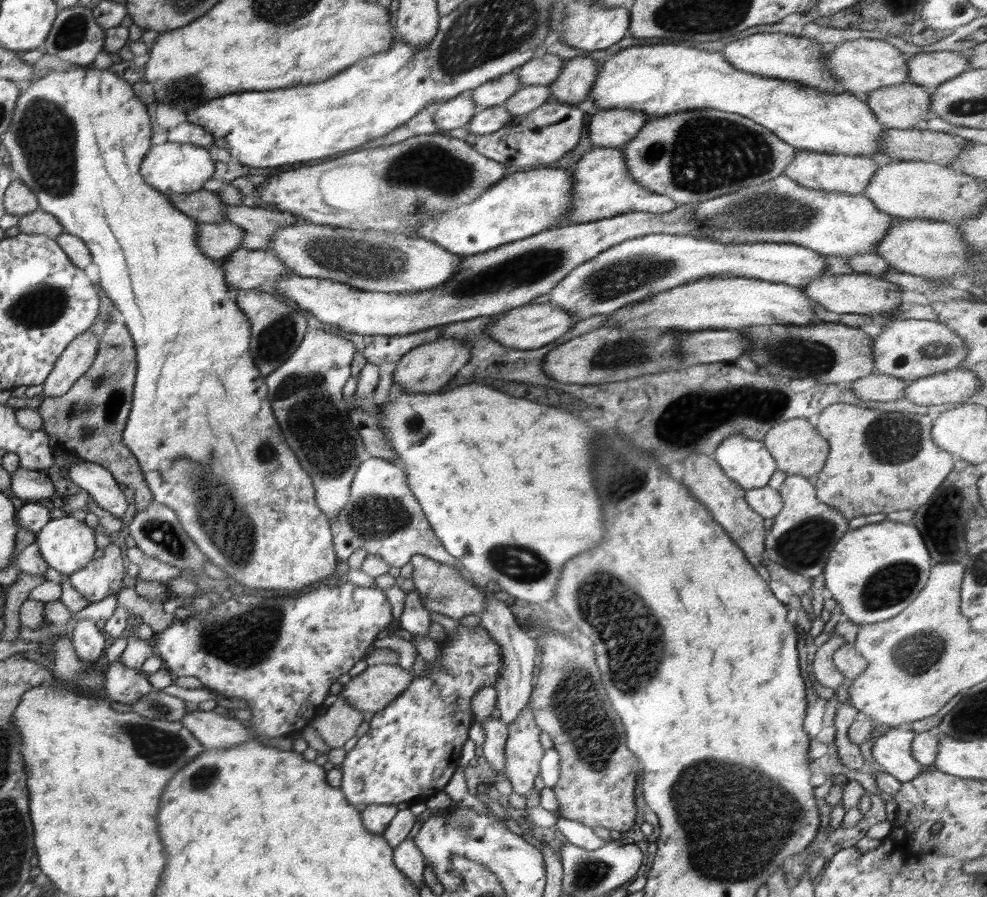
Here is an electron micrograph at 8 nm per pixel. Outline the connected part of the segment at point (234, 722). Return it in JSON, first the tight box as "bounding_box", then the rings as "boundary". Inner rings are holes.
{"bounding_box":[180,708,254,750],"boundary":[[[197,708],[188,710],[180,722],[192,731],[192,735],[205,748],[226,750],[236,744],[254,740],[252,733],[245,728],[242,721],[237,718],[230,719],[225,713],[220,714],[216,710],[202,711]]]}

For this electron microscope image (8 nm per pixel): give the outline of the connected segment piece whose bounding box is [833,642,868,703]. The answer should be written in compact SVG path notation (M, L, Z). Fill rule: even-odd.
M848 642L834 652L833 661L843 676L842 684L838 688L834 688L835 696L840 703L848 702L847 690L854 678L858 678L866 670L868 661L856 652L852 643Z

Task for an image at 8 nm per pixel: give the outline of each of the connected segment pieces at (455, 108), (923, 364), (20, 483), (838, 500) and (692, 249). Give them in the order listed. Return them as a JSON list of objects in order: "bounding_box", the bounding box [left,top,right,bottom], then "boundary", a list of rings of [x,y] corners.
[{"bounding_box":[434,95,474,132],"boundary":[[[462,95],[455,96],[444,101],[438,112],[434,113],[434,124],[438,132],[446,132],[466,126],[474,115],[474,102],[472,98],[465,98]]]},{"bounding_box":[872,319,968,382],"boundary":[[[904,319],[890,321],[882,331],[872,337],[874,373],[896,376],[910,382],[920,377],[958,369],[968,357],[968,348],[962,336],[956,336],[946,324],[928,319]]]},{"bounding_box":[11,466,57,501],"boundary":[[[21,466],[12,473],[11,490],[23,500],[39,501],[57,495],[54,484],[44,470],[28,470]]]},{"bounding_box":[815,404,955,520],"boundary":[[[830,404],[818,416],[815,429],[829,444],[829,456],[824,468],[818,472],[815,492],[818,501],[837,508],[846,520],[860,514],[890,514],[896,510],[918,510],[940,484],[949,476],[955,464],[950,452],[939,448],[931,438],[934,425],[932,416],[922,416],[907,409],[886,412],[854,406],[854,404]]]},{"bounding_box":[549,234,827,322],"boundary":[[[647,234],[615,244],[578,265],[552,288],[549,303],[562,308],[580,322],[610,314],[644,296],[704,277],[756,278],[801,288],[810,283],[810,279],[827,272],[825,258],[826,255],[820,255],[810,248],[786,242],[758,241],[727,245],[692,235]]]}]

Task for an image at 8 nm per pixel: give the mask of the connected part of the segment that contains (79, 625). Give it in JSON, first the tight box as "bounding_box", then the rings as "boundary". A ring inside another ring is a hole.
{"bounding_box":[70,619,106,663],"boundary":[[[78,619],[72,628],[70,636],[76,646],[77,655],[86,663],[94,663],[94,660],[104,652],[106,638],[102,631],[98,630],[97,623],[92,619]]]}

